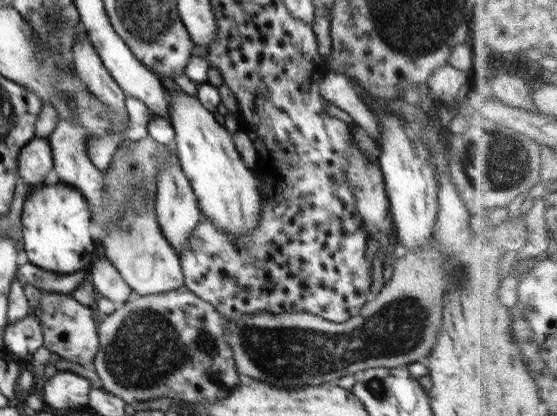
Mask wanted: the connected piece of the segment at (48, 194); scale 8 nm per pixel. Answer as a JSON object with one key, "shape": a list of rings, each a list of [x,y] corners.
{"shape":[[[60,182],[47,185],[27,195],[23,205],[24,259],[37,267],[61,274],[71,274],[88,269],[93,259],[91,219],[87,201],[79,190]]]}

